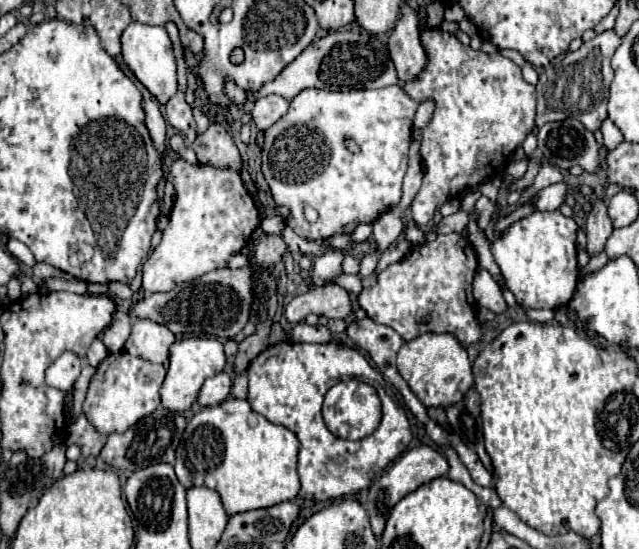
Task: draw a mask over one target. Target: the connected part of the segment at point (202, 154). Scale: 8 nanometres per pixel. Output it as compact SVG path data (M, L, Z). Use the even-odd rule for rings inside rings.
M213 123L203 135L197 135L197 139L191 143L191 149L201 163L241 171L241 155L227 129L219 123Z

